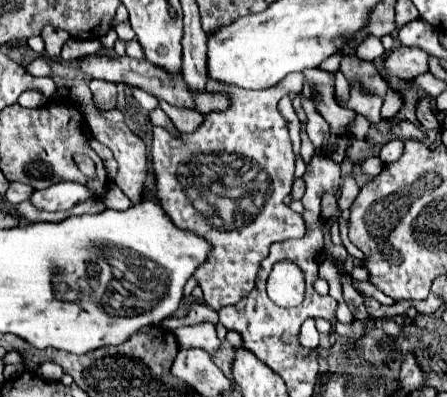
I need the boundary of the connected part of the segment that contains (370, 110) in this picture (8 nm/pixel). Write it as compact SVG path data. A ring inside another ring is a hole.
M350 87L350 99L346 103L348 109L356 111L358 115L364 115L370 123L380 123L380 107L382 107L382 99L366 95L360 87Z

